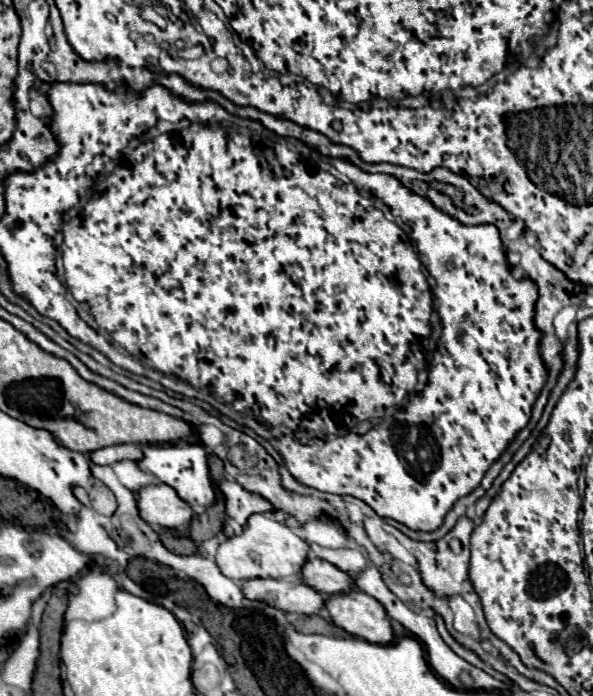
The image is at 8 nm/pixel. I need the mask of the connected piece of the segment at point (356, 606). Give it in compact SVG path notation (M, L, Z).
M361 590L333 596L325 602L325 608L331 622L353 636L375 644L395 642L395 630L385 608L381 608L373 596L365 596Z

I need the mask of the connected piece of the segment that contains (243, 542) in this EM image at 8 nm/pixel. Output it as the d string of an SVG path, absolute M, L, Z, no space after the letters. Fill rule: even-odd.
M253 514L247 522L247 528L241 536L227 538L217 548L217 566L221 572L235 580L255 580L255 578L287 578L287 576L299 576L301 568L309 560L311 546L297 536L287 524L277 522L265 514Z

